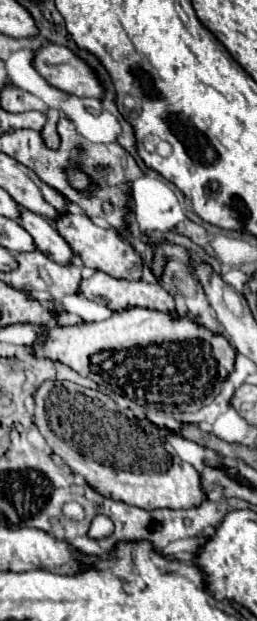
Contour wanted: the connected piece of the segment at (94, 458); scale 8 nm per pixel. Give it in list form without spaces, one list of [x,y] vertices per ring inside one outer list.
[[[48,380],[36,390],[34,402],[34,424],[52,452],[98,494],[144,510],[194,508],[202,504],[204,490],[200,472],[192,464],[180,460],[154,426],[150,426],[150,440],[140,440],[144,428],[138,426],[138,420],[126,418],[106,394],[92,392],[72,382]]]

